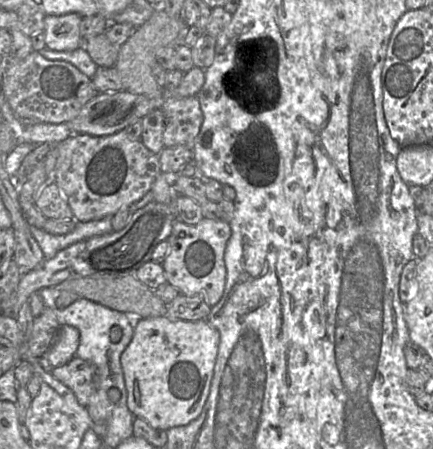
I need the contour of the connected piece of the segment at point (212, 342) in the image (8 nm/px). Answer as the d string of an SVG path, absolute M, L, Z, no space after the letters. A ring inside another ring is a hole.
M168 316L134 321L134 335L121 355L127 406L136 418L167 431L196 419L207 401L220 334L208 320L186 321Z

